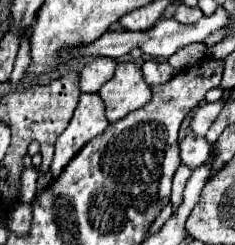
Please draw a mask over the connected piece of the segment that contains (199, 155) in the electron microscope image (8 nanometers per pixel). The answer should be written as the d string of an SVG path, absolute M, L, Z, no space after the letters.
M191 132L181 142L181 160L189 168L197 168L197 166L205 164L209 156L211 156L211 144L207 142L207 138Z

